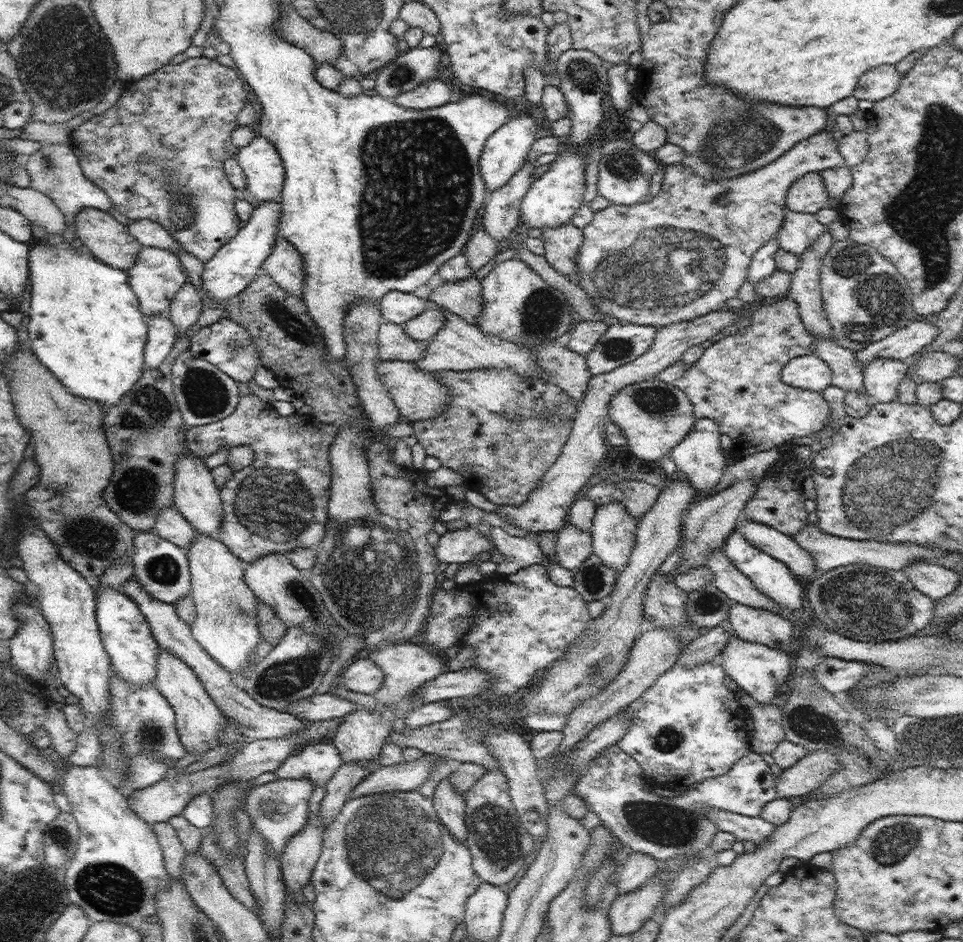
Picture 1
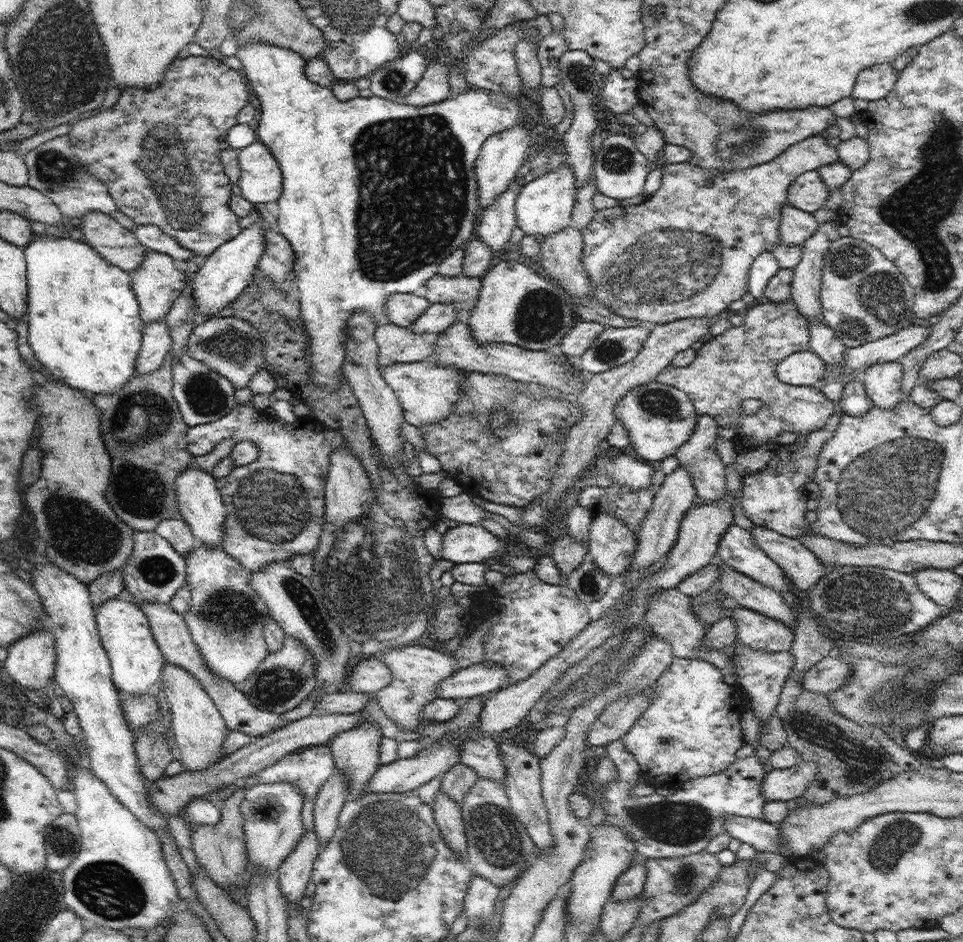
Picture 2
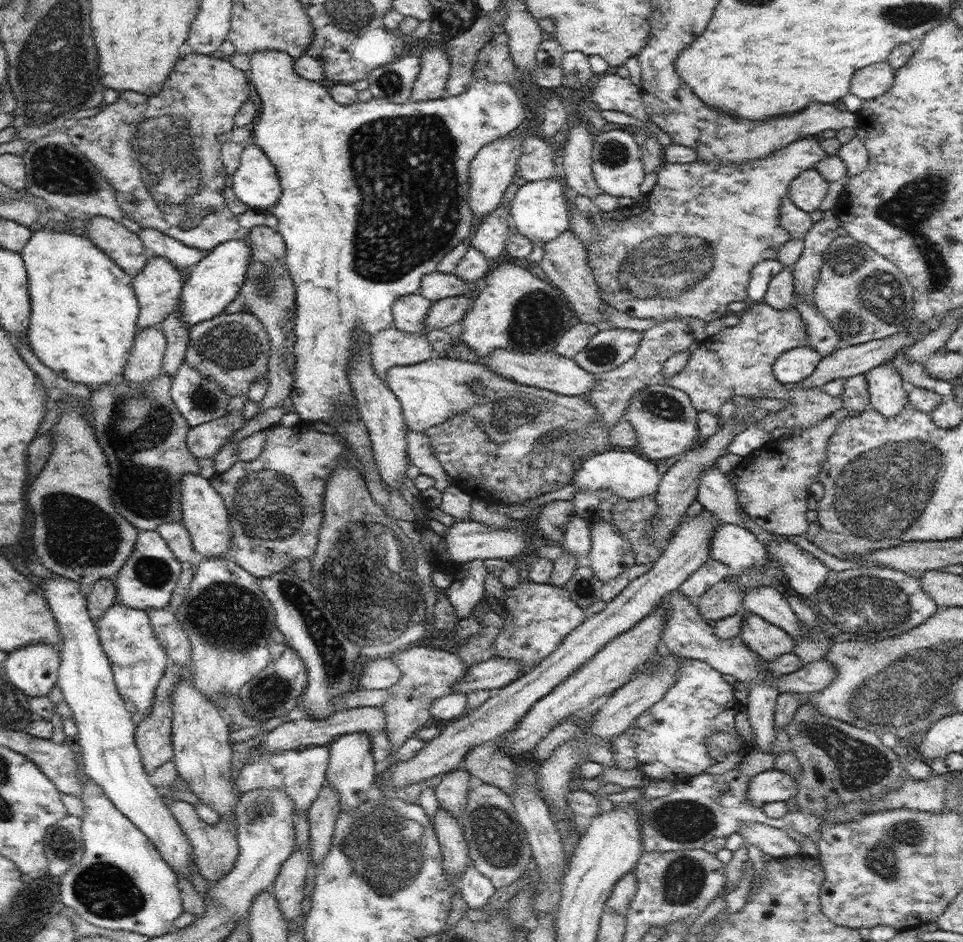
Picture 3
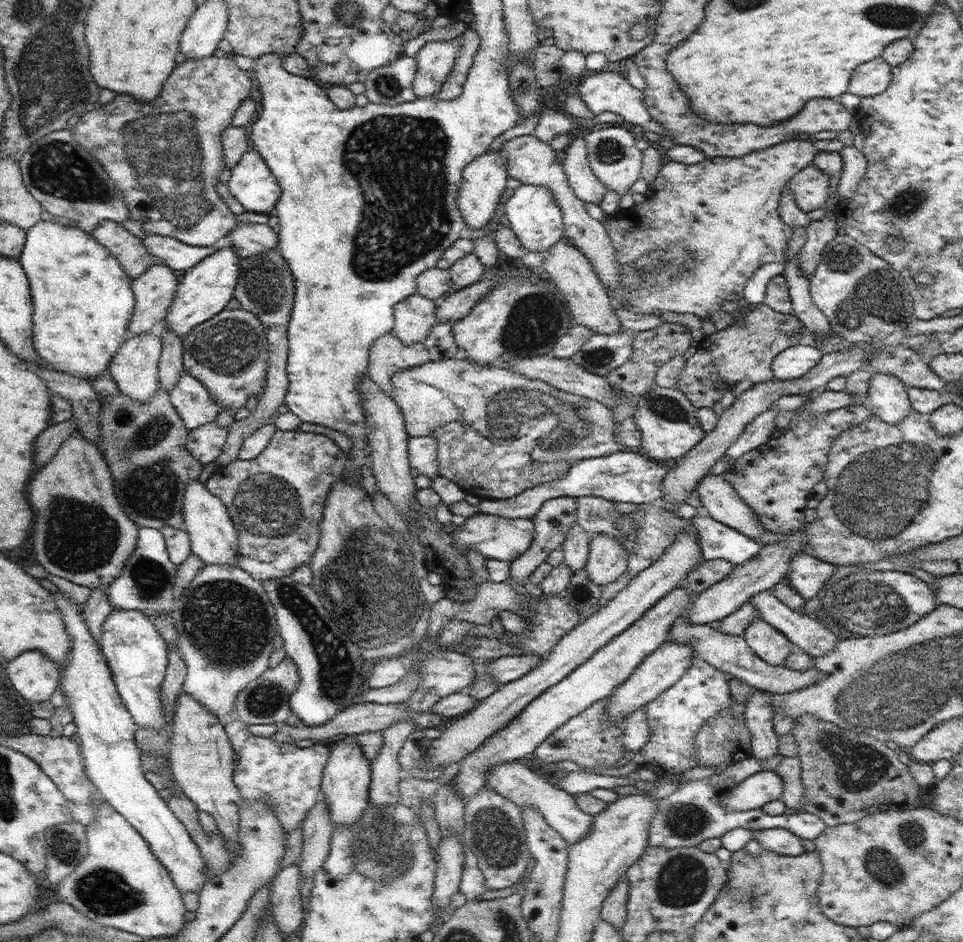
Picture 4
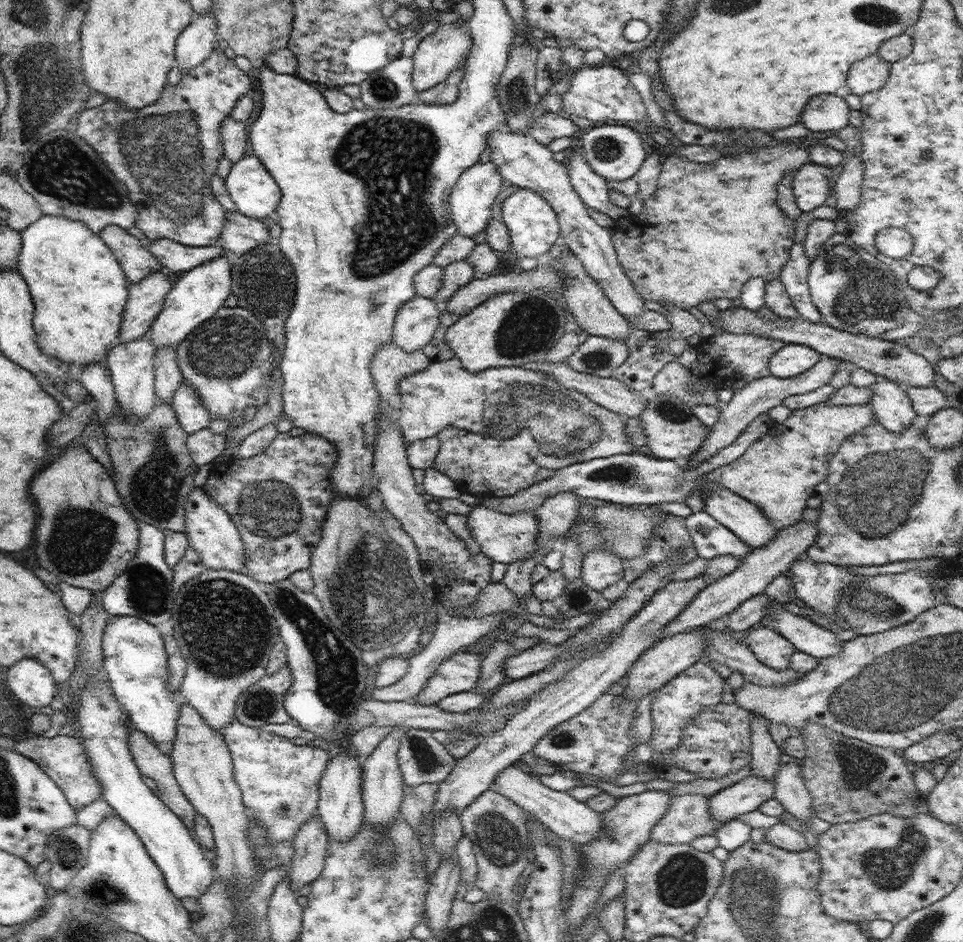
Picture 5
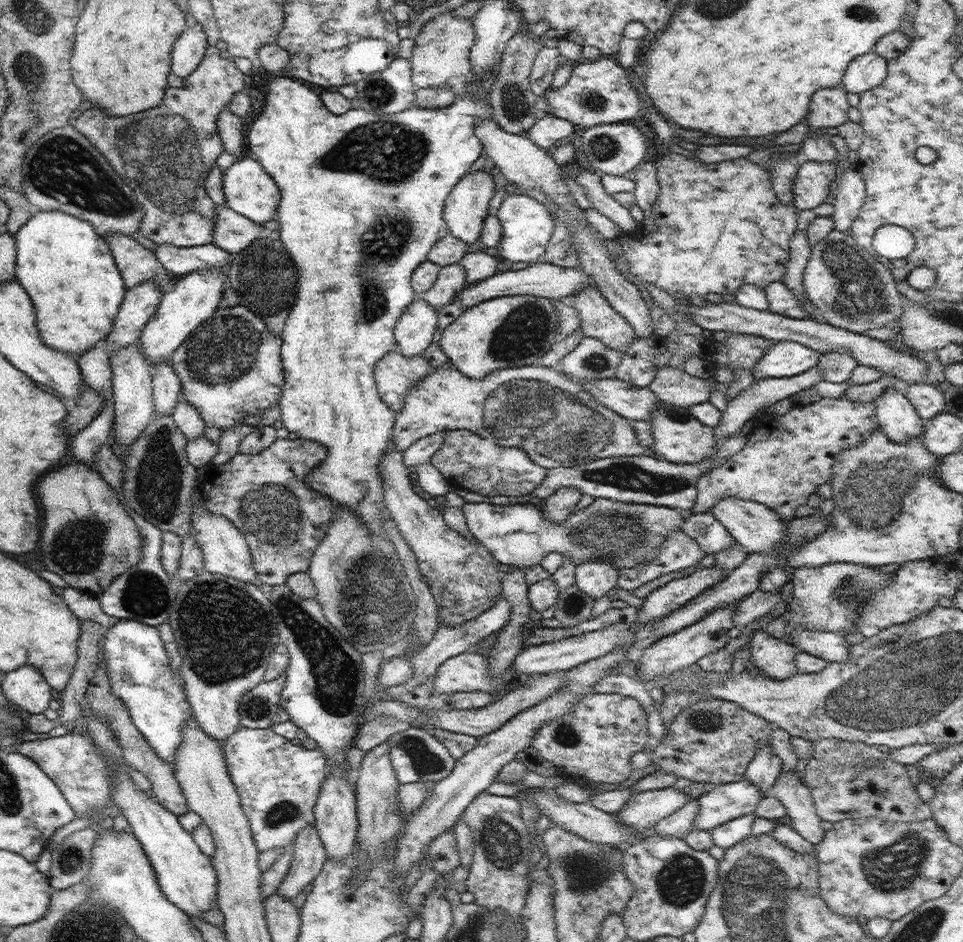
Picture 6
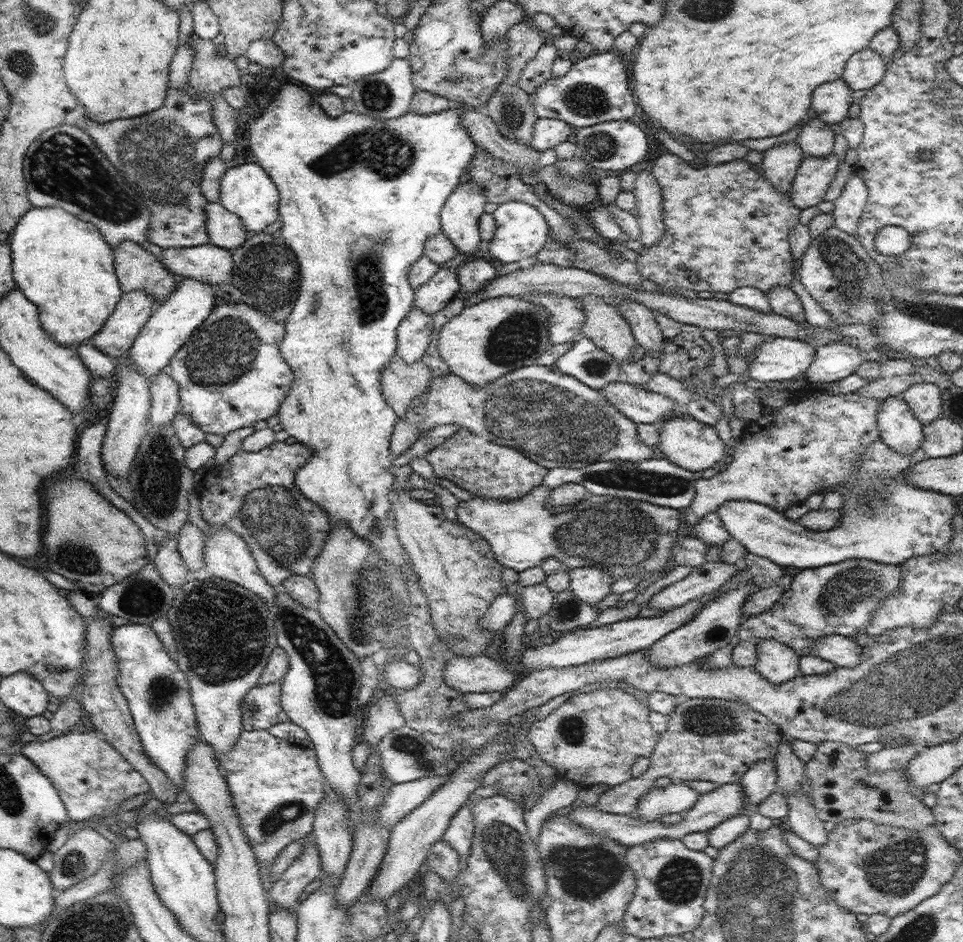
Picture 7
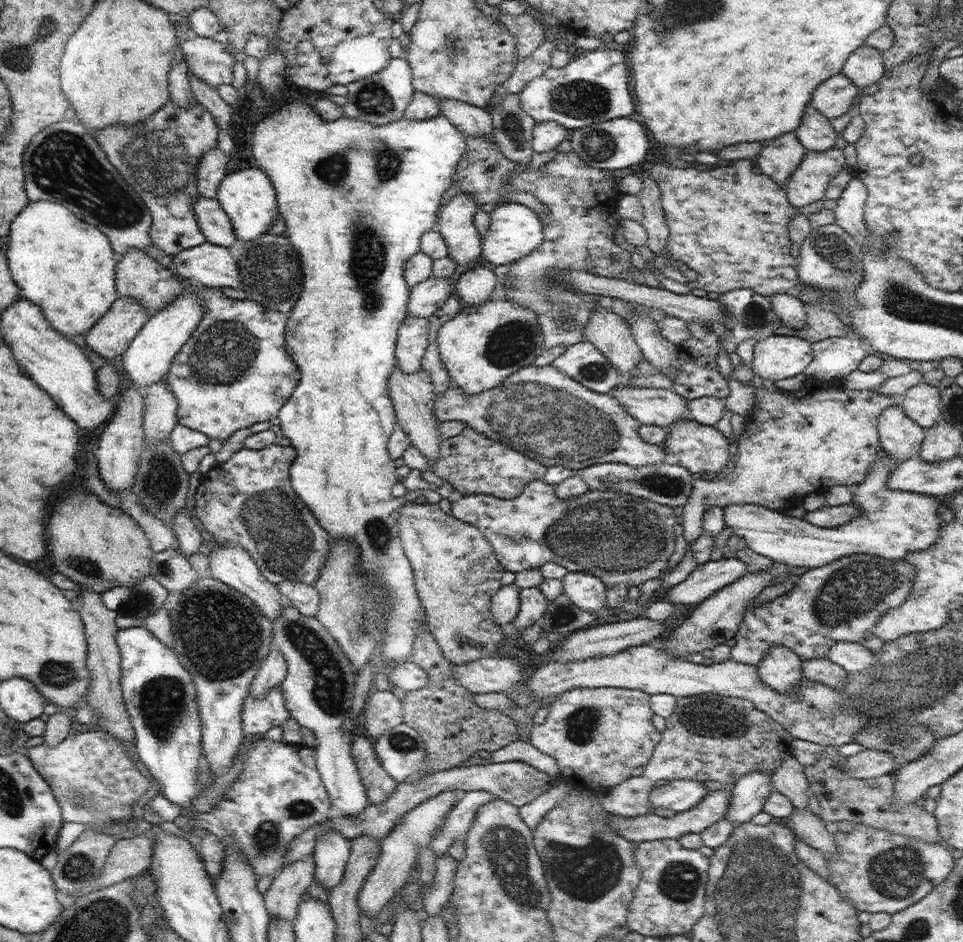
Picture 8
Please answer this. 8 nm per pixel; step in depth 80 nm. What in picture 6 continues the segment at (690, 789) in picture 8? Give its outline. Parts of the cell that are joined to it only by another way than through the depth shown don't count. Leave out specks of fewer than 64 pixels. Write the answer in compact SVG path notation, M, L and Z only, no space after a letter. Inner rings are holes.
M672 786L634 793L617 817L622 824L635 832L653 834L657 822L680 810L688 800L692 798L686 795L684 790Z

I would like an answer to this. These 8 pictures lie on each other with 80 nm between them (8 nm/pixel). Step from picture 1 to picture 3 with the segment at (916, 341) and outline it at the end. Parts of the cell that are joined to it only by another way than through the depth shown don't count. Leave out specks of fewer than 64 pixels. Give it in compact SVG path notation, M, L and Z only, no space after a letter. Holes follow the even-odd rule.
M911 335L905 336L889 336L883 339L871 340L859 345L851 347L842 346L836 349L832 354L822 357L821 363L816 367L816 370L802 382L795 383L792 388L799 389L800 387L808 390L815 390L822 387L831 380L837 378L850 378L858 374L865 374L872 368L883 365L887 360L894 358L899 352L905 350L910 344L916 340Z

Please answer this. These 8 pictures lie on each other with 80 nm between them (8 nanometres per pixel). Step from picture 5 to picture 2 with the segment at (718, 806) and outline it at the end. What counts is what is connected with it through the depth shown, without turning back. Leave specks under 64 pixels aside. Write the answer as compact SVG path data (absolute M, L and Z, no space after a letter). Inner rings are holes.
M802 761L787 769L770 768L763 780L760 790L762 796L768 801L789 801L802 797L806 793L807 786L817 776L818 763L814 761Z

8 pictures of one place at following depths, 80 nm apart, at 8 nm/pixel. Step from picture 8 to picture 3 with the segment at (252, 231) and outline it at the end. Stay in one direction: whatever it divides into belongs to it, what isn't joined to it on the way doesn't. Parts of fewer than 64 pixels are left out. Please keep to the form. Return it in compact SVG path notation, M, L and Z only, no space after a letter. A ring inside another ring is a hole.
M254 142L245 145L233 176L233 192L249 209L264 212L282 195L276 167Z

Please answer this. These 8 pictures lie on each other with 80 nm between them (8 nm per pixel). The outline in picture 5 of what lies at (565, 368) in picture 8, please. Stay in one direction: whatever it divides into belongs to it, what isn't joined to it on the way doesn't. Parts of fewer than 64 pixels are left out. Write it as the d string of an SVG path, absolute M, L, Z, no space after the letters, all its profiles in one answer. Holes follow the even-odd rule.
M589 335L566 362L575 371L586 371L591 375L608 378L612 377L615 368L624 364L628 355L624 341Z

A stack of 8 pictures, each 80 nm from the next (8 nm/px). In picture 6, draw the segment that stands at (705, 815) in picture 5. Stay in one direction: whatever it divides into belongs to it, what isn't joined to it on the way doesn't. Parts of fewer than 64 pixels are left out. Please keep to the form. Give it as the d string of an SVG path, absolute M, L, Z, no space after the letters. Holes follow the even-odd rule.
M698 799L688 800L680 810L655 824L655 834L685 839L695 828L698 815Z

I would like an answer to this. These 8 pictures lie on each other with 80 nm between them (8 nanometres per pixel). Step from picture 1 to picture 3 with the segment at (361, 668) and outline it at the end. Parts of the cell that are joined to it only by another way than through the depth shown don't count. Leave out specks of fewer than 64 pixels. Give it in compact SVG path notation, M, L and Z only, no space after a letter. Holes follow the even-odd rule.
M380 658L366 664L364 673L357 675L359 688L386 689L394 687L402 674L392 659Z

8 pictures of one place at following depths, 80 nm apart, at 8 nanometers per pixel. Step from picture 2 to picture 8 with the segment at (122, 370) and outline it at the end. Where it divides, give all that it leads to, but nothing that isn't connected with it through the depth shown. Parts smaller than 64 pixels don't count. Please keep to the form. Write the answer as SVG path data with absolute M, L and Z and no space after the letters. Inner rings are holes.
M38 200L38 202L28 202L28 207L20 212L20 215L14 218L10 225L10 232L6 238L5 251L7 254L10 274L14 282L20 287L22 296L26 297L29 301L37 304L40 311L44 314L50 326L61 332L66 338L72 339L77 334L87 333L106 312L110 311L110 306L119 297L116 283L115 283L115 270L118 264L118 256L113 252L110 242L105 234L96 226L87 224L86 221L78 218L71 211L68 211L62 204L49 202L48 200Z

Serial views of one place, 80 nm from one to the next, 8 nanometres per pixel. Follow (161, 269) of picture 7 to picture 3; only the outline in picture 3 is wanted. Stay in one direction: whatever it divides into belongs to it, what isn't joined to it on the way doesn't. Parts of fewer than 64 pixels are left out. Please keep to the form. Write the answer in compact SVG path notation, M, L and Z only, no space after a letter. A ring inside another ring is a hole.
M94 216L82 231L96 247L106 253L124 272L135 277L146 266L150 253L144 249L139 233L132 232L120 221Z

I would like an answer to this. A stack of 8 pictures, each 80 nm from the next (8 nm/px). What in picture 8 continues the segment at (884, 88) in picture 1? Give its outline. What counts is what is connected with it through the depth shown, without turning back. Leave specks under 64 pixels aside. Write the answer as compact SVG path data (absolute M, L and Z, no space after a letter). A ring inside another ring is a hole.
M863 43L845 60L841 72L859 89L863 89L878 83L885 69L882 52Z

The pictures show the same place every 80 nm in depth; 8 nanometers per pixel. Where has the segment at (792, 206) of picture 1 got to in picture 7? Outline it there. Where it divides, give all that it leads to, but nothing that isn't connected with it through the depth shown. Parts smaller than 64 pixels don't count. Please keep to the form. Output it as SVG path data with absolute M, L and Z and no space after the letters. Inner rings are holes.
M834 153L828 156L806 154L790 187L791 202L803 211L825 200L828 187L835 179L839 162Z

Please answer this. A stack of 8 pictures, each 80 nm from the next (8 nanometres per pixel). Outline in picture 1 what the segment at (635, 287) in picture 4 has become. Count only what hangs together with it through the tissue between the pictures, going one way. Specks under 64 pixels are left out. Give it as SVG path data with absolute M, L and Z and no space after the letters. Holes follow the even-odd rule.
M826 131L800 139L774 162L732 179L706 181L681 162L666 165L662 189L657 196L636 206L612 203L596 212L594 220L583 229L583 244L577 260L579 284L602 315L620 323L660 328L722 311L746 282L752 258L764 244L776 238L783 224L787 191L793 182L809 172L845 165L838 141Z

